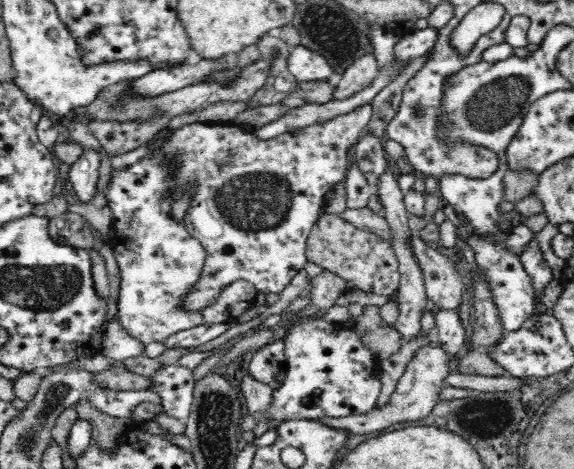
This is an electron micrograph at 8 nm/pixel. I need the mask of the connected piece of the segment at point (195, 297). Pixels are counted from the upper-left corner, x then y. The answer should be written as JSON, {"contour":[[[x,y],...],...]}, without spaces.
{"contour":[[[371,103],[363,104],[361,107],[355,108],[352,112],[342,114],[342,116],[336,116],[334,120],[328,120],[324,124],[314,124],[314,126],[306,126],[294,130],[294,132],[284,132],[276,136],[276,138],[270,138],[270,140],[260,140],[255,137],[254,130],[248,128],[242,128],[240,126],[204,126],[204,123],[194,123],[182,126],[182,128],[176,128],[171,132],[170,138],[164,139],[157,147],[154,147],[155,156],[159,156],[165,164],[173,164],[175,168],[175,188],[168,194],[172,197],[174,202],[181,194],[186,192],[195,192],[192,195],[192,202],[190,202],[190,208],[188,208],[188,215],[185,217],[183,224],[188,232],[192,233],[192,236],[196,237],[204,249],[206,249],[206,256],[204,256],[204,266],[202,266],[202,272],[200,272],[200,280],[196,282],[193,290],[186,296],[182,297],[182,307],[188,309],[188,311],[195,311],[215,301],[215,298],[222,294],[222,287],[234,282],[235,280],[244,279],[252,283],[254,287],[264,295],[279,294],[283,292],[284,288],[290,284],[290,280],[305,268],[307,263],[306,256],[306,244],[308,235],[314,224],[319,220],[323,206],[325,204],[325,197],[328,192],[334,190],[336,184],[342,182],[346,176],[347,170],[347,156],[349,148],[352,144],[356,143],[359,138],[359,133],[368,124],[370,117],[372,116]]]}

